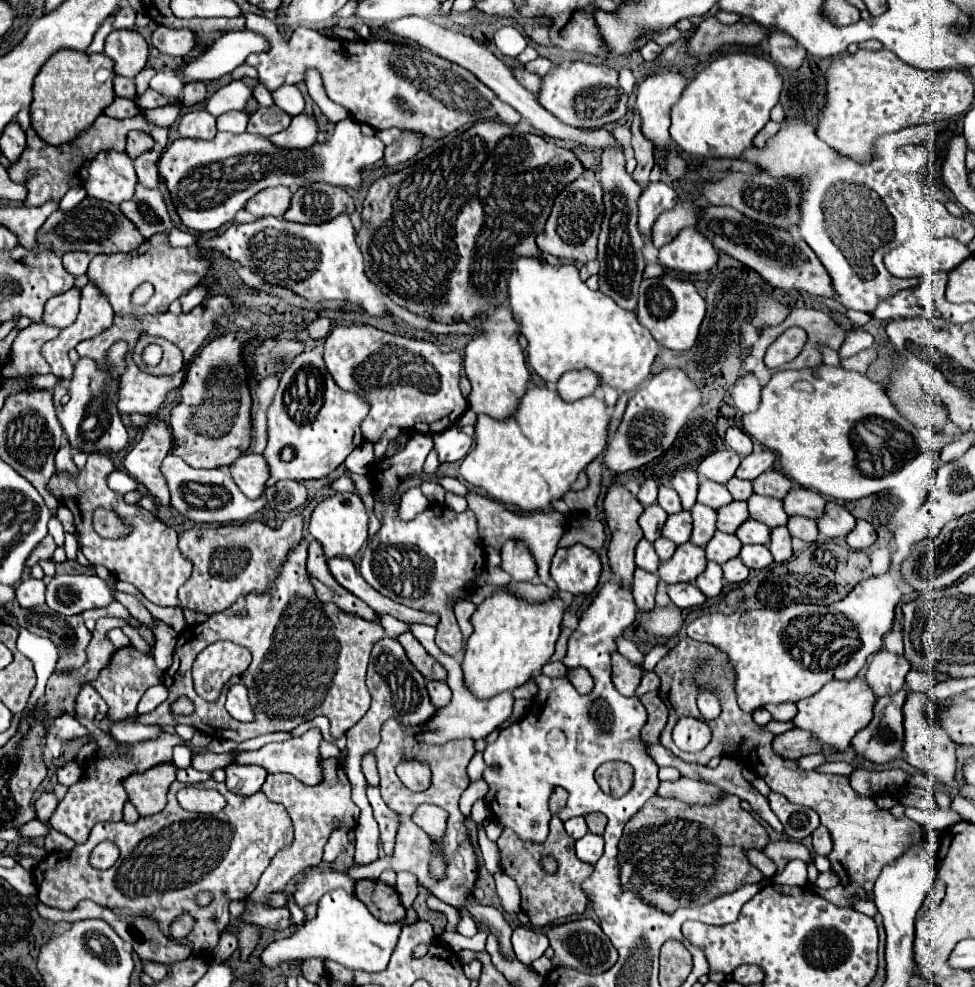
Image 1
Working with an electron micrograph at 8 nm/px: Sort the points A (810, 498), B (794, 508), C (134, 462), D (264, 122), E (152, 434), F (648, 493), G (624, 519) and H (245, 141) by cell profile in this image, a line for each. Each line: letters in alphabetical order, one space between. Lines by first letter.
A B
C E
D
F
G
H

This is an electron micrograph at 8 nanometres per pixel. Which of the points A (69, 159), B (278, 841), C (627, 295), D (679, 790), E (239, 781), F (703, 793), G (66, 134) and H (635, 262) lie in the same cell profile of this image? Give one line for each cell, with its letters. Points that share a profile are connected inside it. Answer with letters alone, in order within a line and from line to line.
A
B
C H
D F
E
G

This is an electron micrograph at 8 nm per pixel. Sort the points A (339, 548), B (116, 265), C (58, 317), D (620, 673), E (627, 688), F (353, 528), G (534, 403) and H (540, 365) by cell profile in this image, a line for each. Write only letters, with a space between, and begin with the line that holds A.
A F
B
C
D E
G
H

